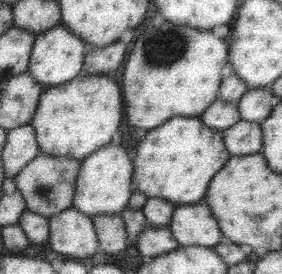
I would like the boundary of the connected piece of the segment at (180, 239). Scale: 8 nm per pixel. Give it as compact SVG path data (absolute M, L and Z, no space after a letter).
M206 203L177 206L168 226L180 246L213 248L223 238L218 222Z

